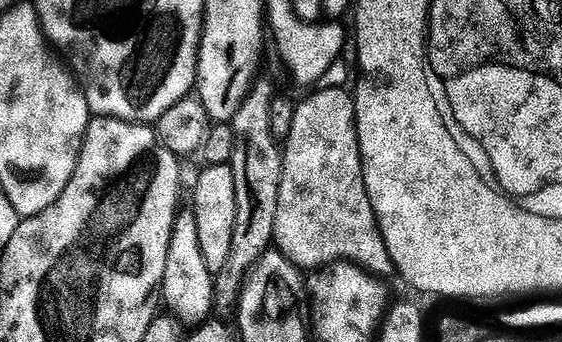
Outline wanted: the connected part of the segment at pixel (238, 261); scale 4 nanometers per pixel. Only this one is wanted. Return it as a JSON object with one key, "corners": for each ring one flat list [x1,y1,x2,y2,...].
{"corners":[[258,81,249,88,248,94,244,96,244,102,236,108,236,114,232,116,230,122,233,135,236,137,236,146,233,148,230,162,236,185,236,220,228,260,224,263,222,271,214,277,214,307,224,317,235,310,248,270,273,242,278,191,284,170,282,145,274,135,270,123,274,90,266,82]]}

